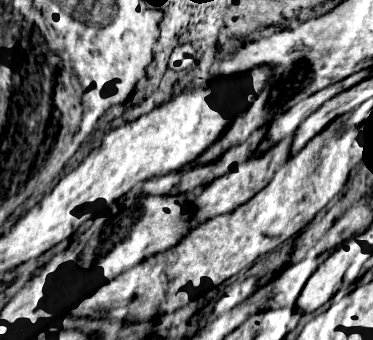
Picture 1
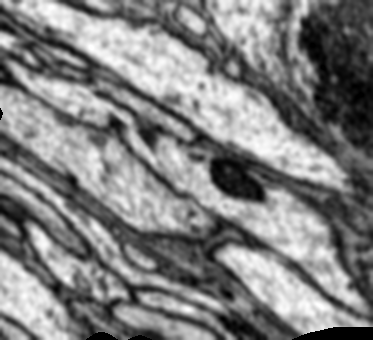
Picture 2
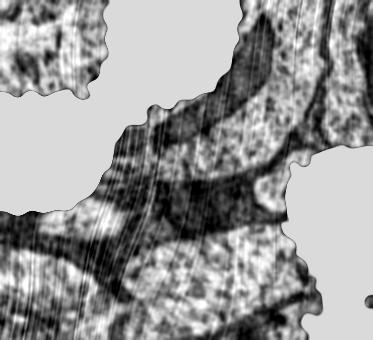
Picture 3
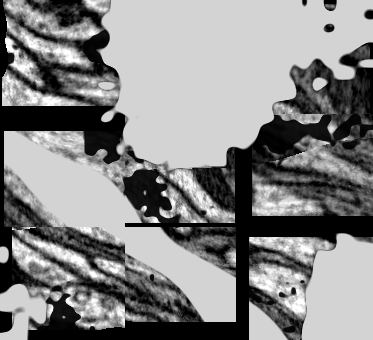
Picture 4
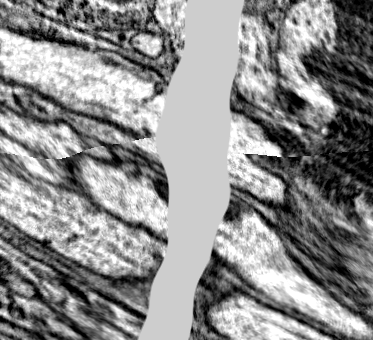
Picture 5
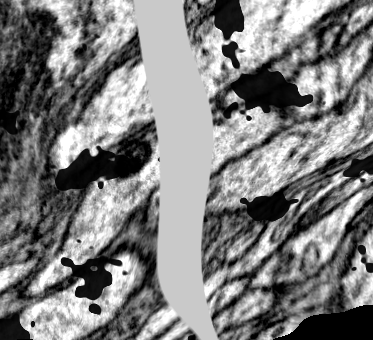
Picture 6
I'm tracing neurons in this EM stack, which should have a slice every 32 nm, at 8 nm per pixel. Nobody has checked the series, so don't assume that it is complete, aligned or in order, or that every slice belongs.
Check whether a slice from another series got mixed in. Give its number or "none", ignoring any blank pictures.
3

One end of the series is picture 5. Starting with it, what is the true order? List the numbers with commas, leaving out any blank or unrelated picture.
5, 6, 2, 4, 1

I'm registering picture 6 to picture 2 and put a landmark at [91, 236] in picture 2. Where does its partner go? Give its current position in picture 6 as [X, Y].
[299, 209]

